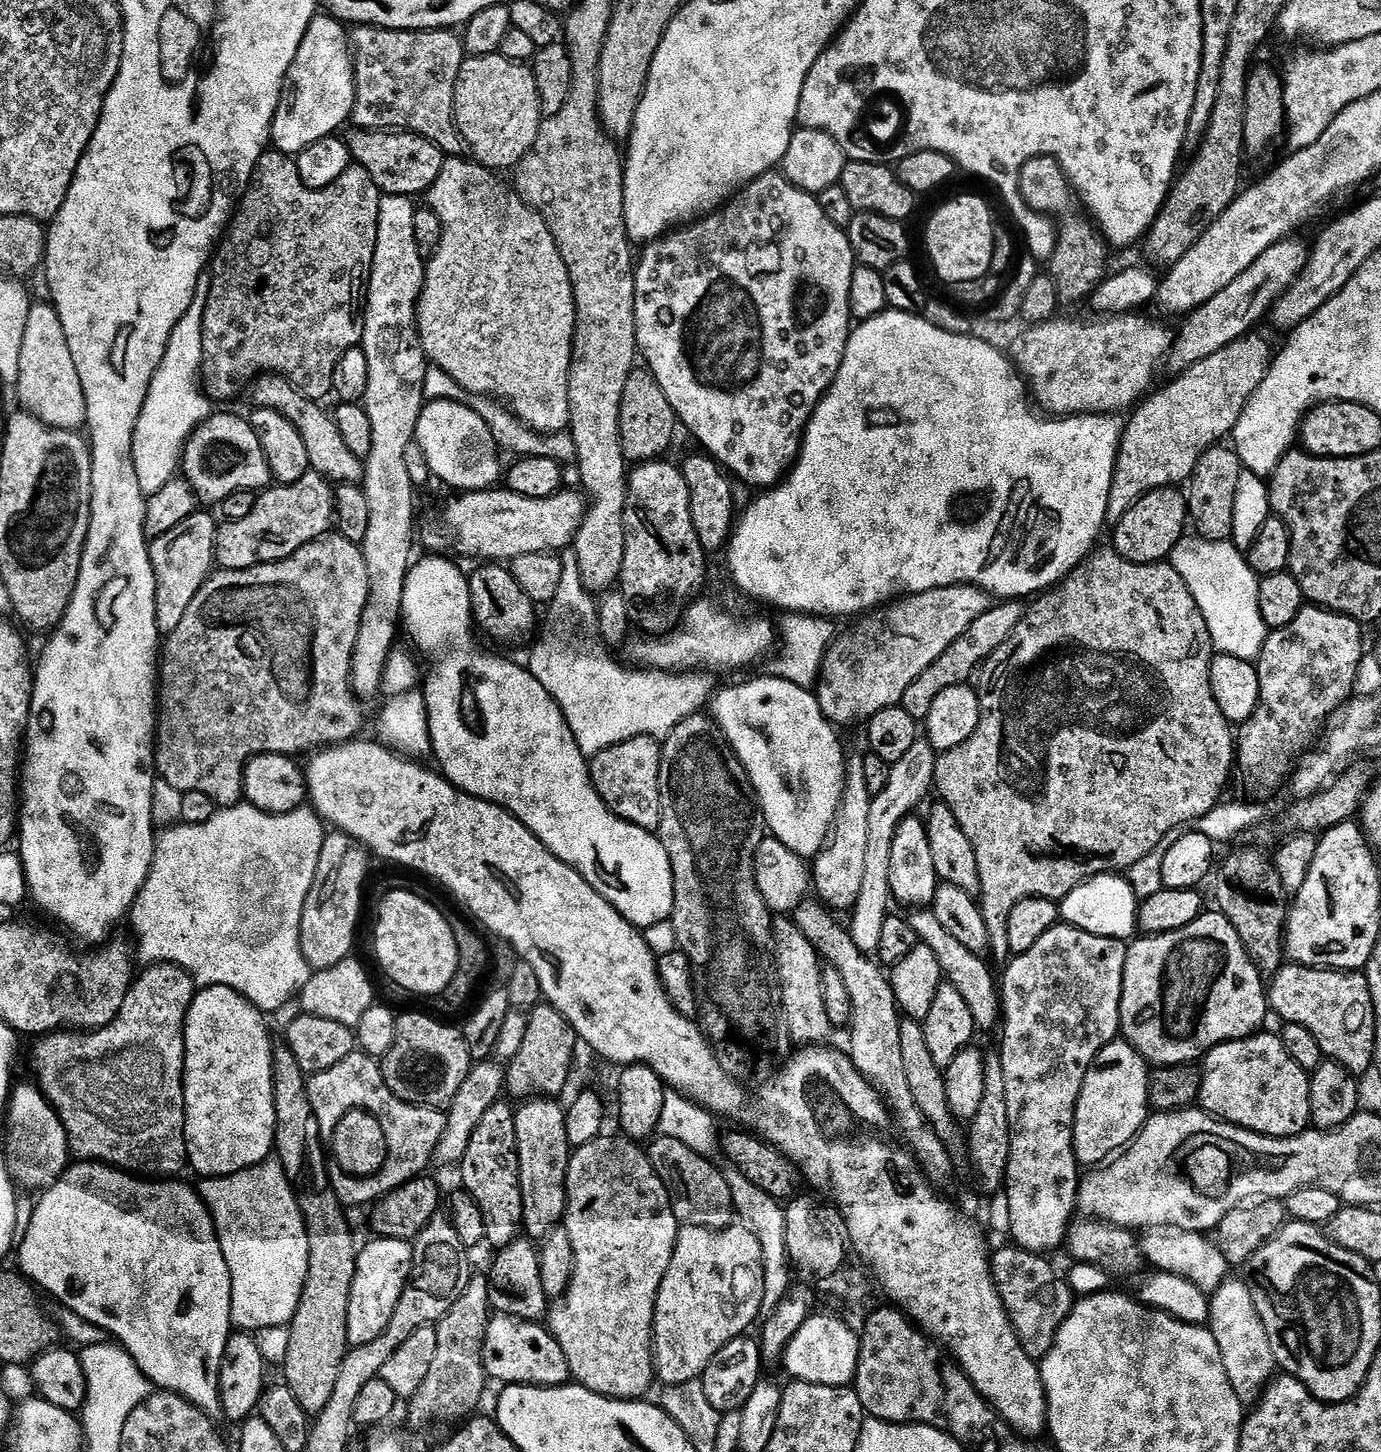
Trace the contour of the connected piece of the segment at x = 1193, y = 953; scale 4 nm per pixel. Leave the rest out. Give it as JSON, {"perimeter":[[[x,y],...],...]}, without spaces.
{"perimeter":[[[1218,910],[1211,911],[1201,911],[1199,918],[1184,928],[1148,934],[1128,944],[1120,1003],[1120,1032],[1149,1065],[1174,1066],[1199,1061],[1209,1048],[1259,1033],[1265,1027],[1264,1019],[1270,1016],[1265,977],[1242,946],[1238,930],[1234,930]]]}

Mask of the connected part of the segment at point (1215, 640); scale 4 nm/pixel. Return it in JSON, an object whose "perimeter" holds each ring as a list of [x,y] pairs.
{"perimeter":[[[1197,544],[1188,550],[1188,568],[1186,567],[1187,588],[1206,618],[1210,630],[1213,649],[1225,656],[1255,661],[1268,637],[1258,605],[1258,590],[1261,579],[1251,566],[1243,551],[1233,544],[1209,545]]]}

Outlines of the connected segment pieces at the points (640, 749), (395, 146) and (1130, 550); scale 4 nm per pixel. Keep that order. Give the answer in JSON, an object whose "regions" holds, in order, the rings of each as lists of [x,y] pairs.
{"regions":[[[[654,736],[630,738],[626,742],[602,750],[596,756],[591,757],[590,760],[590,780],[595,787],[596,793],[604,800],[604,805],[615,816],[621,816],[634,826],[645,828],[647,832],[653,834],[661,831],[662,817],[665,815],[664,804],[660,801],[660,744],[661,741]]],[[[368,130],[365,133],[362,167],[370,178],[374,178],[383,195],[416,198],[419,192],[440,180],[446,153],[434,142],[422,138],[417,132]]],[[[1179,487],[1154,488],[1143,493],[1144,496],[1133,508],[1124,512],[1124,517],[1116,524],[1116,533],[1110,540],[1111,547],[1122,558],[1135,564],[1159,564],[1169,559],[1168,555],[1180,544],[1184,528],[1189,527],[1188,501]]]]}

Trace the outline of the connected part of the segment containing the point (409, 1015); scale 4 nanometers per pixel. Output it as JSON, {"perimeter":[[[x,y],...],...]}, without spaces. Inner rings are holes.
{"perimeter":[[[401,1011],[396,1017],[394,1046],[382,1057],[382,1067],[386,1086],[398,1099],[406,1100],[409,1104],[427,1102],[432,1106],[444,1106],[456,1097],[462,1082],[466,1082],[473,1071],[474,1061],[459,1027],[439,1024],[434,1017],[423,1016],[420,1012]],[[419,1060],[429,1060],[432,1063],[432,1077],[428,1084],[408,1080],[408,1064],[416,1064]]]}

